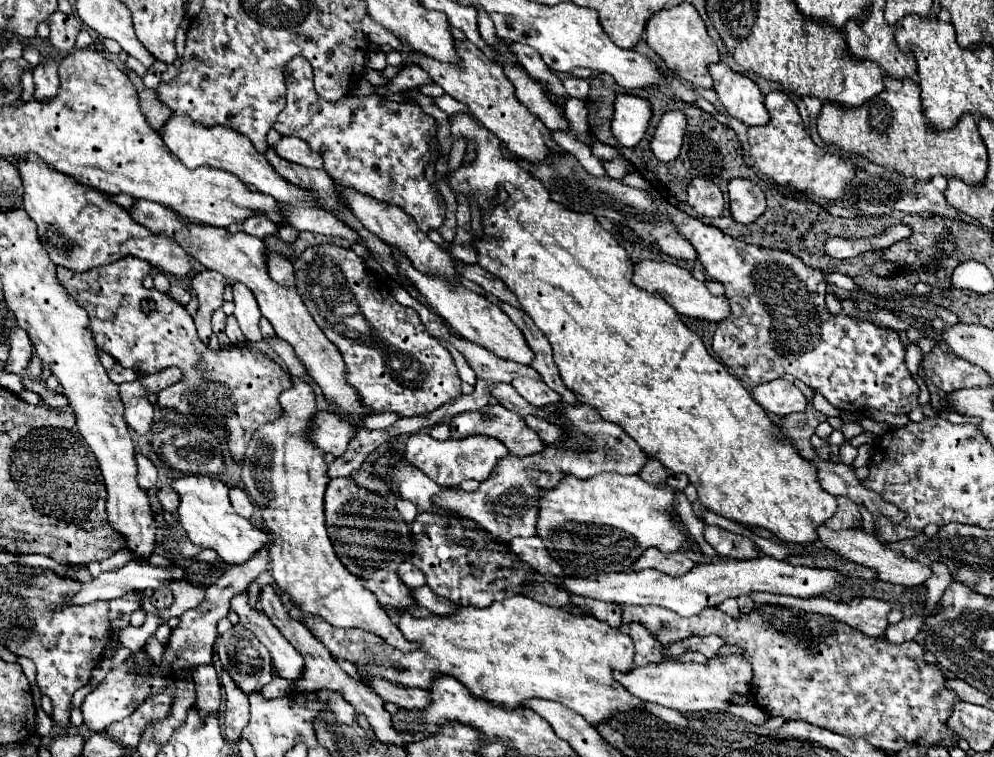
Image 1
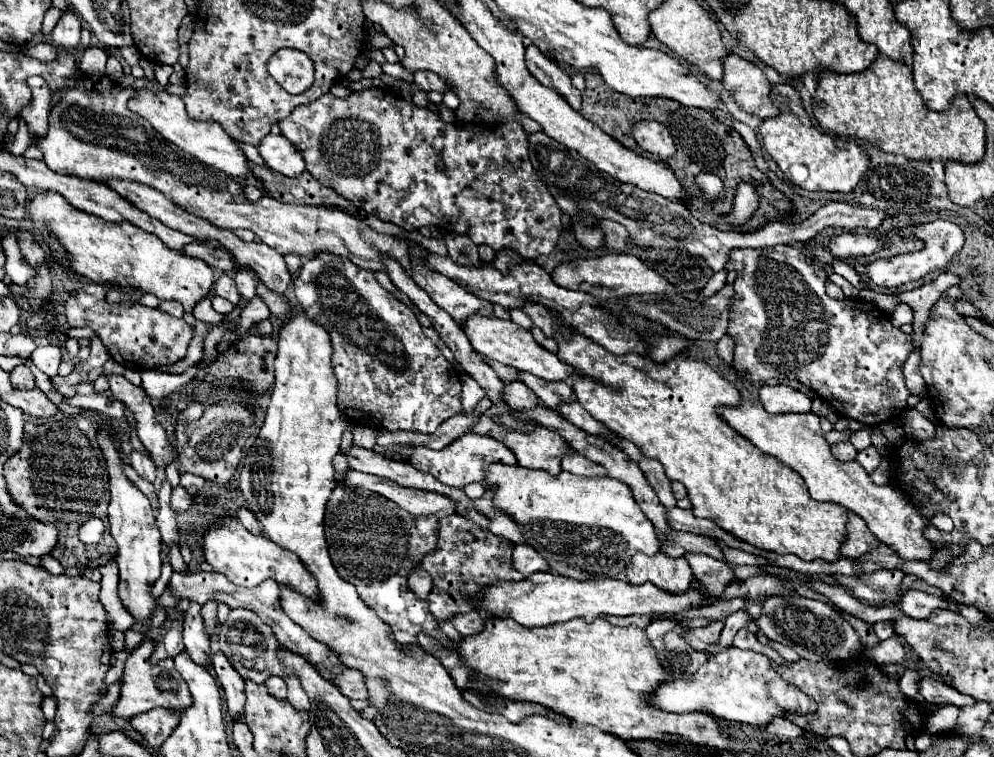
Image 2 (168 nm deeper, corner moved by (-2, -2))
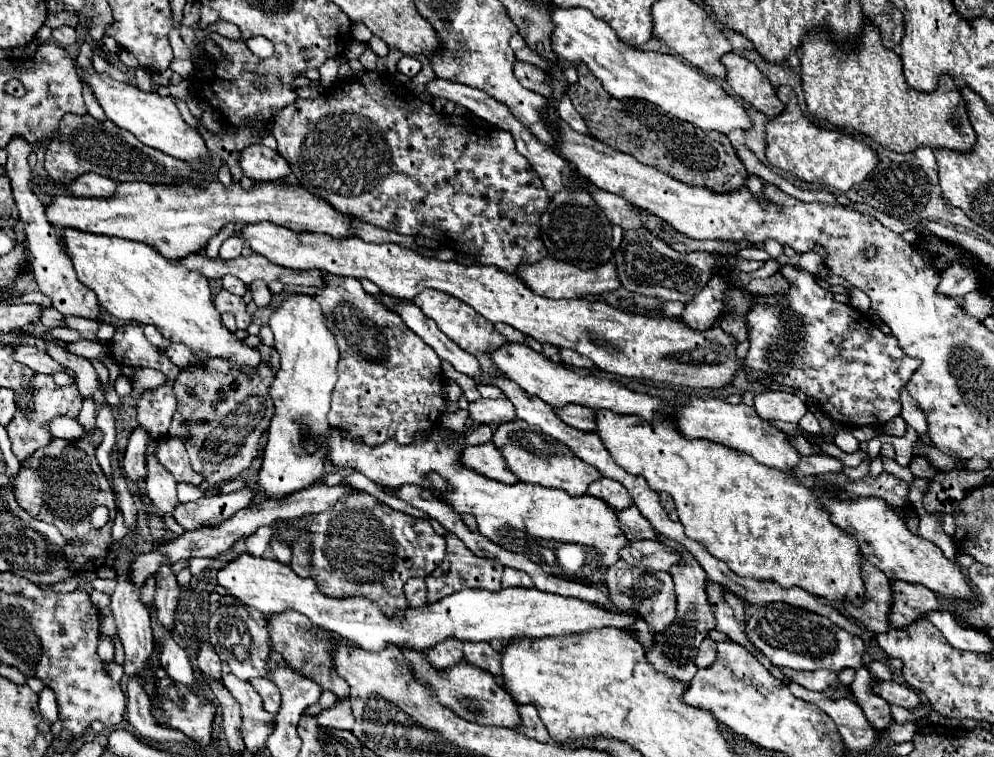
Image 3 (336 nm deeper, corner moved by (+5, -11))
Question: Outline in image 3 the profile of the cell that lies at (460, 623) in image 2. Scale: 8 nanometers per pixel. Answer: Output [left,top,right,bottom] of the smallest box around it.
[463,644,501,676]

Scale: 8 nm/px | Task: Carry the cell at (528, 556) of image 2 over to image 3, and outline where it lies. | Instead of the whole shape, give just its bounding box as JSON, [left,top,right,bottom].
[501,568,533,588]

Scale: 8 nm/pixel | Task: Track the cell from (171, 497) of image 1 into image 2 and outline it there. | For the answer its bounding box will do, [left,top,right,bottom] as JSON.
[172,487,192,513]

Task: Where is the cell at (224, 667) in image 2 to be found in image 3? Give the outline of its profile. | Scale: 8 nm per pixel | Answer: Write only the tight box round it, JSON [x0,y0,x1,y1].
[197,642,221,680]

